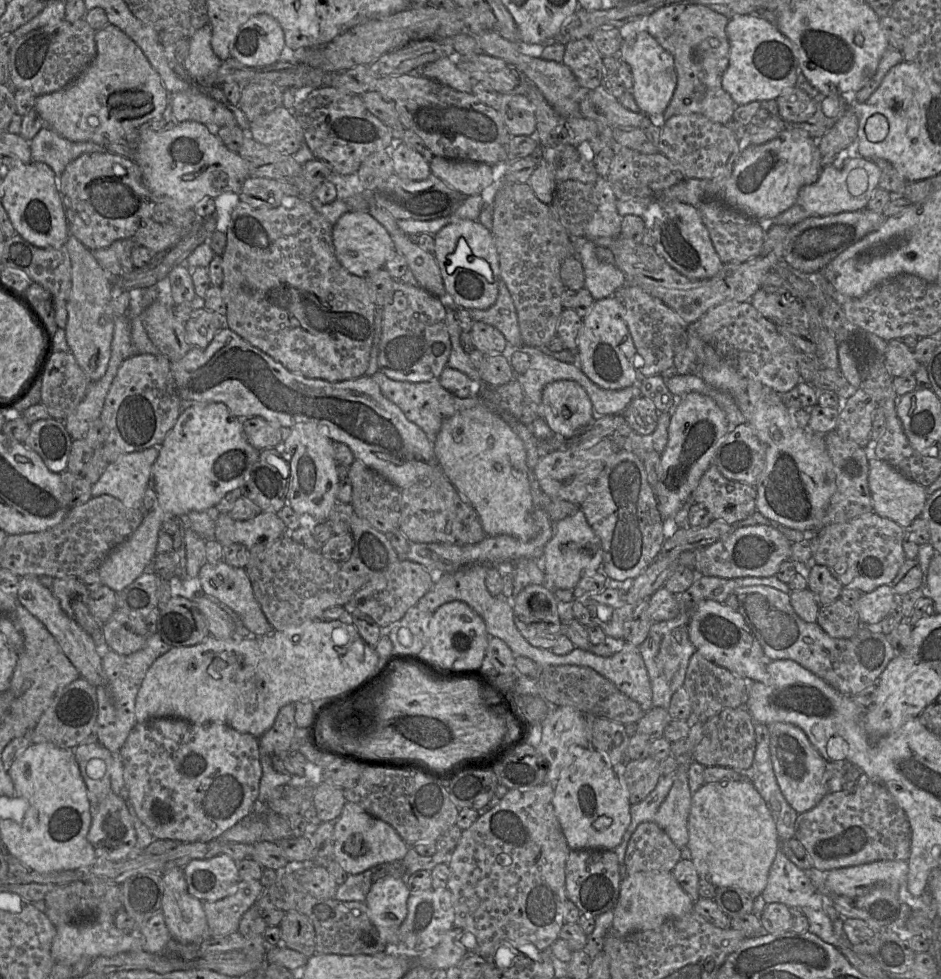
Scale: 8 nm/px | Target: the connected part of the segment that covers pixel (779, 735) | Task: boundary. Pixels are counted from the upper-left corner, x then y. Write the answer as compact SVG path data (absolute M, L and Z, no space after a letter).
M785 722L767 726L773 769L781 792L798 814L807 812L829 792L826 782L827 762L799 727Z

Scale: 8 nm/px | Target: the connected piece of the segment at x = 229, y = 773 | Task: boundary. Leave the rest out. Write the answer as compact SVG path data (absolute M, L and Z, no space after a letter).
M153 718L136 723L119 751L124 770L127 802L133 813L148 827L154 839L174 840L181 843L206 842L219 838L223 832L233 827L243 818L254 812L254 805L259 795L262 767L260 763L259 738L243 734L225 724L194 724L174 718Z

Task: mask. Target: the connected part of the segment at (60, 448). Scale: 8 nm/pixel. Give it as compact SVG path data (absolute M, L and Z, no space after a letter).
M47 418L30 425L23 443L43 459L50 471L61 473L67 469L72 441L63 420Z

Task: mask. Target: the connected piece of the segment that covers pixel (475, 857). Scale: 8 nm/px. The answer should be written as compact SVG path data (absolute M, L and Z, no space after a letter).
M544 783L533 788L509 789L496 806L486 813L481 814L469 828L462 830L460 840L452 851L451 859L448 864L450 868L450 877L448 879L447 888L452 894L454 928L459 928L465 932L472 933L476 939L475 948L471 949L468 954L487 957L491 953L492 948L502 941L532 943L536 948L544 951L559 937L559 932L564 924L564 904L568 899L565 887L565 868L571 850L569 849L566 838L554 812L553 785L554 784Z

